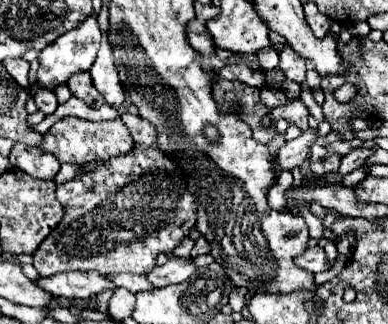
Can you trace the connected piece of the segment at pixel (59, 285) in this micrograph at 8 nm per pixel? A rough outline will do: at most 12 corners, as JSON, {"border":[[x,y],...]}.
{"border":[[61,272],[37,286],[55,298],[91,298],[115,288],[93,272]]}

